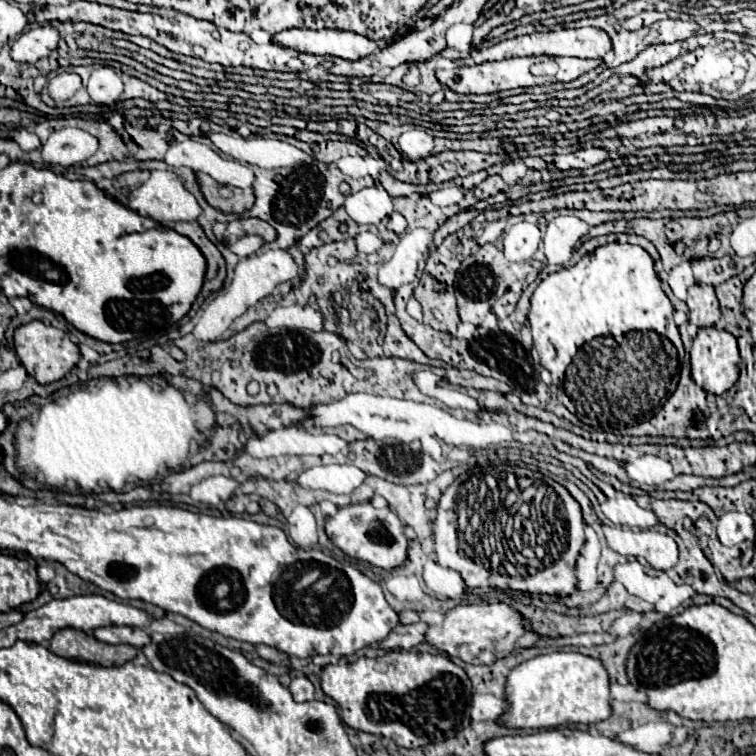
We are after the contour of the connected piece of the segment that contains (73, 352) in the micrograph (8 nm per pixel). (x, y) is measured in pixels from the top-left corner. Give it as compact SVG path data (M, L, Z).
M30 321L26 325L20 325L14 333L14 347L16 347L16 355L22 361L22 365L26 367L28 375L32 375L42 385L62 379L66 373L72 371L72 367L80 359L78 345L74 345L64 331L60 331L52 325L46 325L42 321Z

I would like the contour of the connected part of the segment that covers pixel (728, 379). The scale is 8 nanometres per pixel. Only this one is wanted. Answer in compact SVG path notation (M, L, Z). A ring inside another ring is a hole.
M704 327L698 329L698 335L692 343L690 349L690 359L692 359L692 379L696 385L700 385L706 393L722 395L728 391L736 379L738 379L738 365L740 365L740 353L736 345L736 337L730 335L728 331L720 331L716 327Z

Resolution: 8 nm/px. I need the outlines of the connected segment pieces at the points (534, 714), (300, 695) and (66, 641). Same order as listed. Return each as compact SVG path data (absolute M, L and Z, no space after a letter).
M548 653L516 665L506 677L506 711L498 723L512 729L550 729L568 723L598 723L610 717L608 673L598 659L582 653Z
M294 677L288 685L294 701L310 701L314 699L314 685L306 677Z
M70 627L60 629L56 631L56 635L52 635L50 651L66 659L98 663L104 667L122 665L126 661L132 661L138 655L136 647L100 643L94 635L88 635L80 629L70 629Z

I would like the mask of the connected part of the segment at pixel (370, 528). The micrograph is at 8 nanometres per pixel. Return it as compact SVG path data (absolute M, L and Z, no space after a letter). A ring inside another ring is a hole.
M372 503L342 507L336 515L326 519L326 535L348 557L356 561L366 561L384 571L390 571L408 563L408 539L404 535L404 523L388 507L376 509Z

